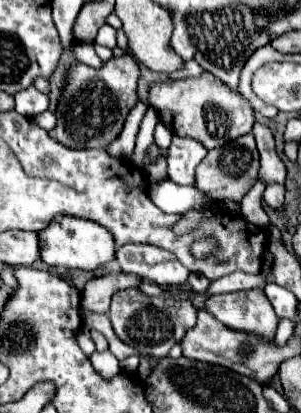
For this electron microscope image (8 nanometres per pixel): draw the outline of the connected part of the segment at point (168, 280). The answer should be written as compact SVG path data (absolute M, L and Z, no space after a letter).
M149 244L121 246L117 250L117 262L123 272L135 274L157 286L183 286L191 274L171 252Z

